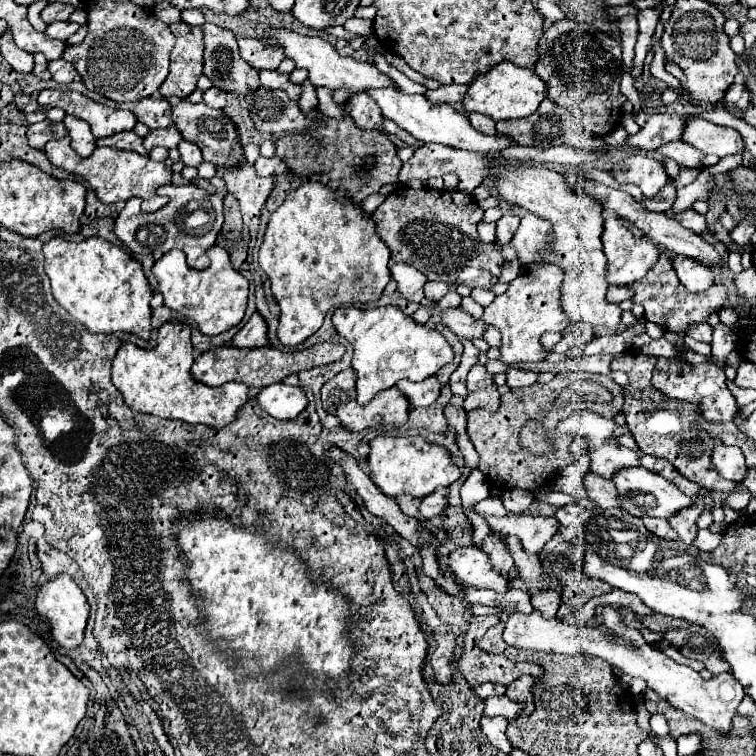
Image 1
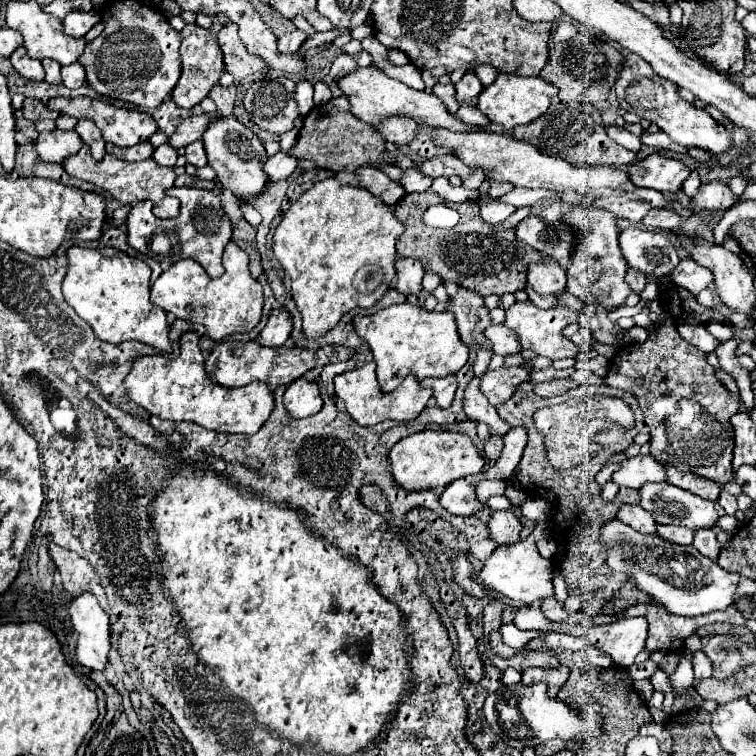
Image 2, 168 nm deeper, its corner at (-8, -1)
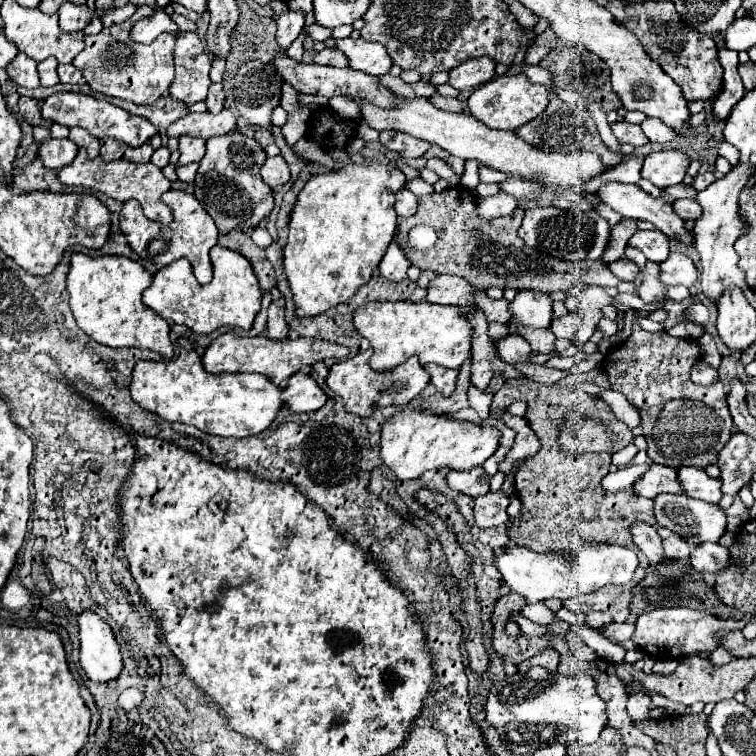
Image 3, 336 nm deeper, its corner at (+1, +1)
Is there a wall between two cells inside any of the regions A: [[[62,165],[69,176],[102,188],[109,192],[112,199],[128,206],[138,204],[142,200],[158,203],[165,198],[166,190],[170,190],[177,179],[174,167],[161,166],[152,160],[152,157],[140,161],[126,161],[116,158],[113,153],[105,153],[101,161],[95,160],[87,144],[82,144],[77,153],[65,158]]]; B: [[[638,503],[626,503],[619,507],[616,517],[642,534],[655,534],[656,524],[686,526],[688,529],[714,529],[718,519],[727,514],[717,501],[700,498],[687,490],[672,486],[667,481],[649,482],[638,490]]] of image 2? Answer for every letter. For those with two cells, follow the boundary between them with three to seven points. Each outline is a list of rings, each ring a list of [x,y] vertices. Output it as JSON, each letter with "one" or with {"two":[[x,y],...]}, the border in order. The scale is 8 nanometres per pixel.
{"A":"one","B":{"two":[[637,503],[650,513],[656,523]]}}

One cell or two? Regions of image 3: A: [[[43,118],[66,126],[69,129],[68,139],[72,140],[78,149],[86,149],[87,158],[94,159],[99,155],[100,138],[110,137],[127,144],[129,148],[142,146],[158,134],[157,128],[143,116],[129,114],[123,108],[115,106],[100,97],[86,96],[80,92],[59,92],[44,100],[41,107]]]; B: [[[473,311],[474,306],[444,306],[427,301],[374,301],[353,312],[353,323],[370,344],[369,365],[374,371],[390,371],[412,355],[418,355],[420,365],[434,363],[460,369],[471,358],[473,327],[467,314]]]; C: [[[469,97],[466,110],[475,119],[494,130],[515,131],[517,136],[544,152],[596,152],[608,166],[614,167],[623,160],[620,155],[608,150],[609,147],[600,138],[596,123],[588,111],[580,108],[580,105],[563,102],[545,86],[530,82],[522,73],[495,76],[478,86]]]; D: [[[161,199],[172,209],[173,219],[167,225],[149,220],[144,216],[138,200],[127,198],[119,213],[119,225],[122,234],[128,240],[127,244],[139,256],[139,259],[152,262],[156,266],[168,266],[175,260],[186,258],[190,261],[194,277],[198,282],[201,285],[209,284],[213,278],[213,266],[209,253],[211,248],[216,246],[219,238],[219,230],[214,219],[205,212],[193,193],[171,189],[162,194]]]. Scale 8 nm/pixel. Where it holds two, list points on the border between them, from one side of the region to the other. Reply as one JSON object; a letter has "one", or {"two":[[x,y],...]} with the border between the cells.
{"A":{"two":[[69,129],[72,126],[81,126],[98,139]]},"B":"one","C":{"two":[[553,95],[540,113],[514,130]]},"D":"one"}

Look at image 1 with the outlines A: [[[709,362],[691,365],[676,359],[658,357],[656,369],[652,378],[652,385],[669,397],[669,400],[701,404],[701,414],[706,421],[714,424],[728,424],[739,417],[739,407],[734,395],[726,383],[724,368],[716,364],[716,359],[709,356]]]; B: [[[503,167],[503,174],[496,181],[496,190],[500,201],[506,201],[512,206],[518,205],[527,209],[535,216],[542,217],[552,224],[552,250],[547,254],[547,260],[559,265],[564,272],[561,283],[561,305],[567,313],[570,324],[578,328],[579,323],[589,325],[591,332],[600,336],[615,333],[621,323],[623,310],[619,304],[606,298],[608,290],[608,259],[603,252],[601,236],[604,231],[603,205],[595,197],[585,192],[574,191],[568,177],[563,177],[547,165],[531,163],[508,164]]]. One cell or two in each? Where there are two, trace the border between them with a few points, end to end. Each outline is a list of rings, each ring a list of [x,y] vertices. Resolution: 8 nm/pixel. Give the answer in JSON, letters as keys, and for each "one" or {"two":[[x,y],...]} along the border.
{"A":"one","B":"one"}

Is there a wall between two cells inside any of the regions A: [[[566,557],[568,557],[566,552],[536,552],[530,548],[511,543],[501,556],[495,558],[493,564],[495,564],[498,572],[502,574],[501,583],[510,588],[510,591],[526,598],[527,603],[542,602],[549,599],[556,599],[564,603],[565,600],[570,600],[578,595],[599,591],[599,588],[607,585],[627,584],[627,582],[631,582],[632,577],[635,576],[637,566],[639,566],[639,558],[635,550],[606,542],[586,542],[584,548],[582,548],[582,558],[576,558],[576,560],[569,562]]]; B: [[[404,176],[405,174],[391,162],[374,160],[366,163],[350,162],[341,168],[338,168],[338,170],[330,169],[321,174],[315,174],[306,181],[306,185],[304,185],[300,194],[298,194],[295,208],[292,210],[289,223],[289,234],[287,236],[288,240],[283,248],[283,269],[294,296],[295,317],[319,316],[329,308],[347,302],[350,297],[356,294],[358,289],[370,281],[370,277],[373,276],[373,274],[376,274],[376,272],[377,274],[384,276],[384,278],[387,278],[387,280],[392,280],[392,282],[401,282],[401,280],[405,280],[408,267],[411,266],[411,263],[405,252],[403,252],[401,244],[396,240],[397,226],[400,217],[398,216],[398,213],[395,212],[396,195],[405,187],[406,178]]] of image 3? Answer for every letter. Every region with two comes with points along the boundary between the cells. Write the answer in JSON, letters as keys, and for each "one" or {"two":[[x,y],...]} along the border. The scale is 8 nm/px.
{"A":"one","B":{"two":[[395,238],[387,245],[376,267],[377,271]]}}

